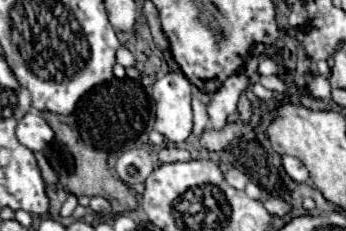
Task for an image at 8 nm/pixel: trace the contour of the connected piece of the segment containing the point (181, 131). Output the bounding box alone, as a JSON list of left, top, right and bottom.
[153,73,193,143]

